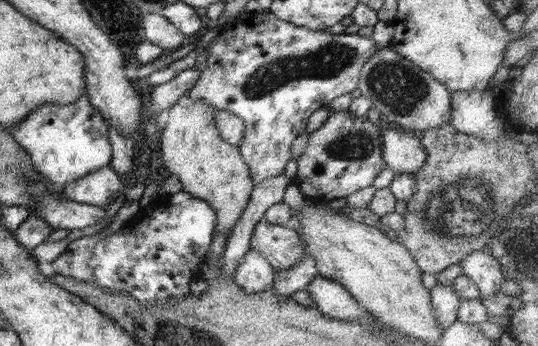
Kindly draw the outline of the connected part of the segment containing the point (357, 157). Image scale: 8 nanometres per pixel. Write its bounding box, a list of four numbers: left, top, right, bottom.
[291,110,386,202]

